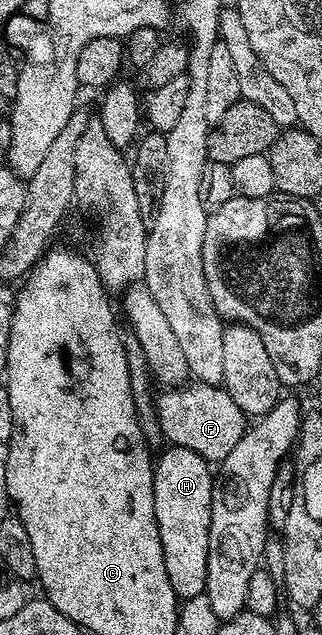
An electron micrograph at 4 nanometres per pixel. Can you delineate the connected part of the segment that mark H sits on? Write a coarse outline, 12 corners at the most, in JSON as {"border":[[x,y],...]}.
{"border":[[169,445],[155,521],[178,600],[205,594],[215,475]]}

